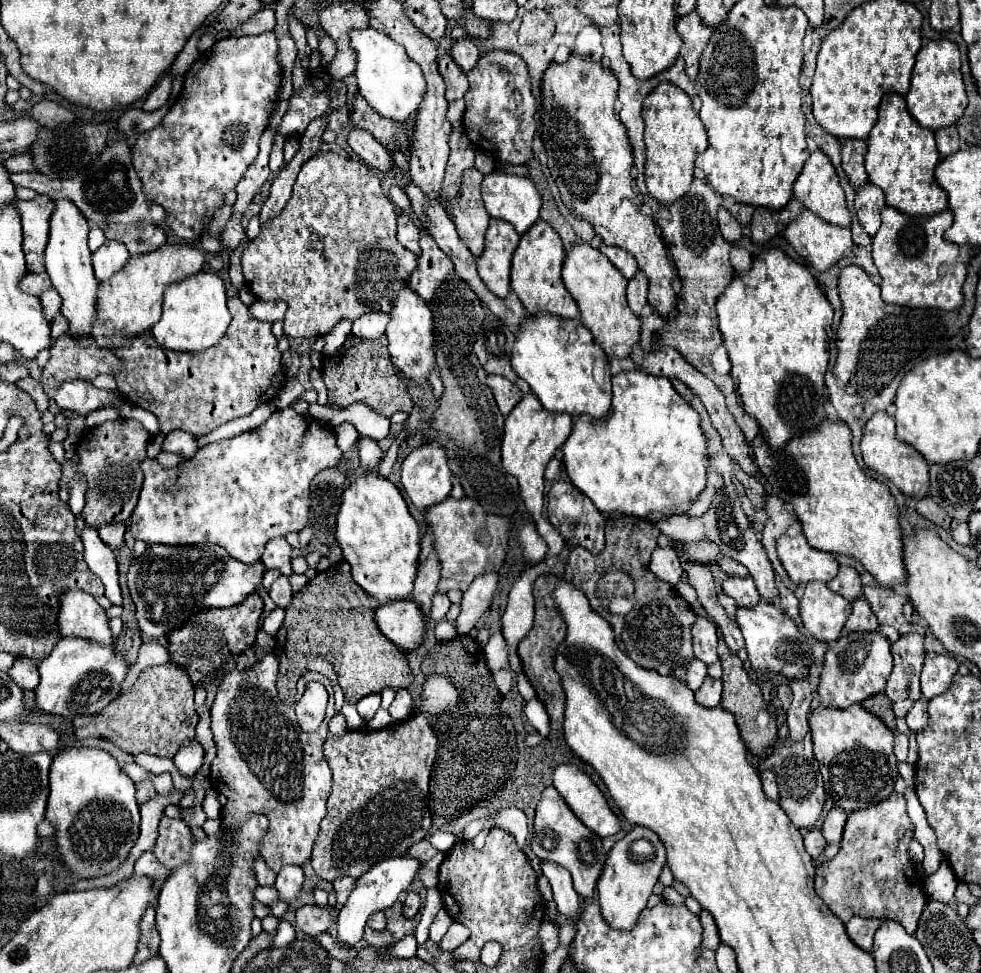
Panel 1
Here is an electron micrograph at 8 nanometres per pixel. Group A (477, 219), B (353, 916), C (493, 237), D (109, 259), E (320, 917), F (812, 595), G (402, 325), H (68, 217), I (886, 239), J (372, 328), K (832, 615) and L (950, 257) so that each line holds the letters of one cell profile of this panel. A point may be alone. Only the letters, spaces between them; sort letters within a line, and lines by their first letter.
A
B
C
D
E
F K
G
H
I L
J

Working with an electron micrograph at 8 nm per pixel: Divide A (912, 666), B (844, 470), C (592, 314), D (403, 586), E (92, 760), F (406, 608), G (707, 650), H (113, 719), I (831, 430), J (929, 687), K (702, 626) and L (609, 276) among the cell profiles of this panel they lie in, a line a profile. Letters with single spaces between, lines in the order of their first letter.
A
B I
C L
D
E
F
G K
H
J

